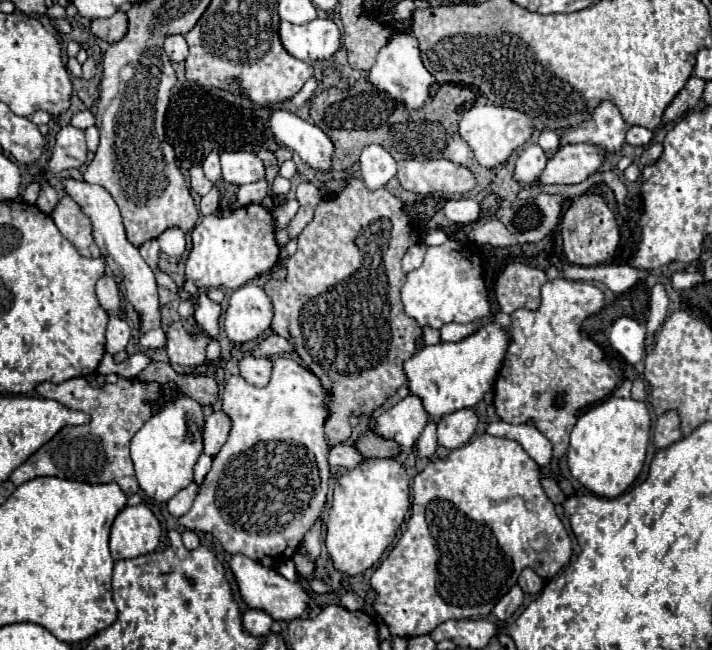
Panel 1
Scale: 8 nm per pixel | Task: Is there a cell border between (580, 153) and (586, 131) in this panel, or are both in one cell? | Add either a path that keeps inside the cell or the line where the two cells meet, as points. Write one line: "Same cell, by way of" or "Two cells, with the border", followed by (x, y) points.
Two cells, with the border (557, 149), (561, 149), (563, 148), (563, 146), (566, 145), (590, 144), (593, 146), (598, 146), (599, 150), (604, 155), (606, 155), (606, 157)

